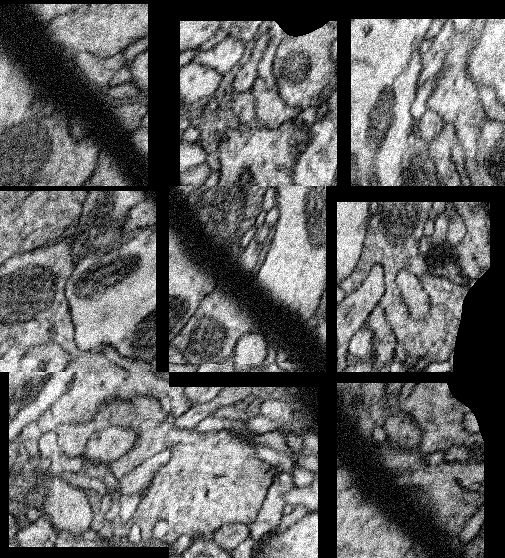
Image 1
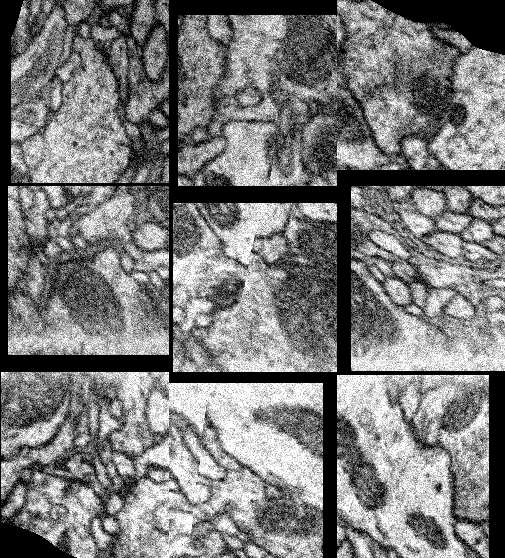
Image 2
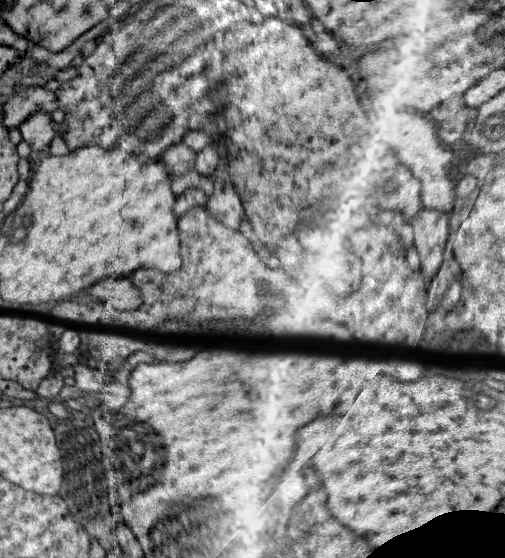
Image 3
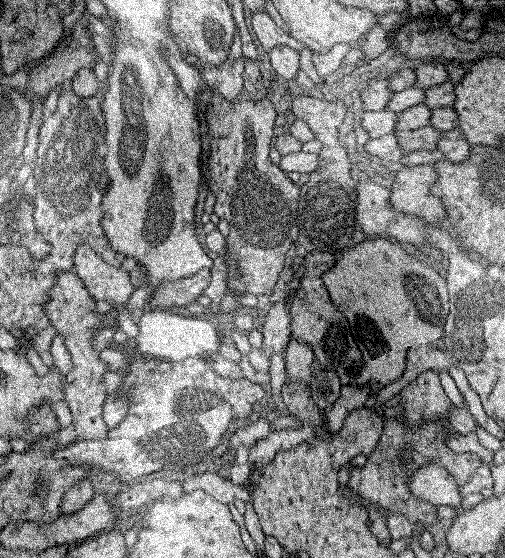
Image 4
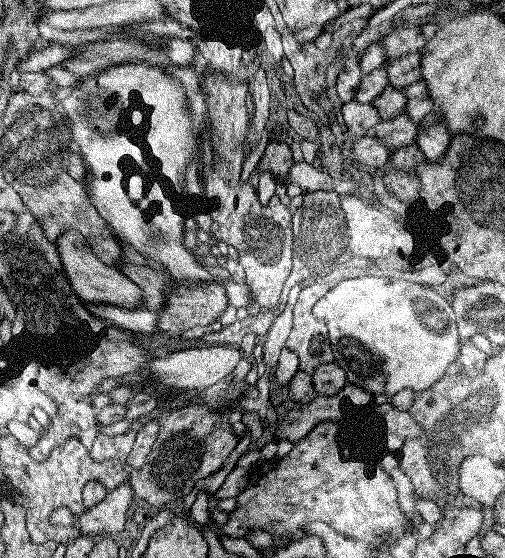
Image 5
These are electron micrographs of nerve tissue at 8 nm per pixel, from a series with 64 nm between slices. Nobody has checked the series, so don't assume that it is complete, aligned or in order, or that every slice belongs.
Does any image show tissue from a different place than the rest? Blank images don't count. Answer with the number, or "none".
3

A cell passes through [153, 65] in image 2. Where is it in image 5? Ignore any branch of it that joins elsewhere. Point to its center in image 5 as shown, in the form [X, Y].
[479, 478]

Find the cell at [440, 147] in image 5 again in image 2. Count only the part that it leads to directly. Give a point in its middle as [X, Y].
[421, 161]

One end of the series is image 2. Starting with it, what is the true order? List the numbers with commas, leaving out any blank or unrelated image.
2, 1, 4, 5

